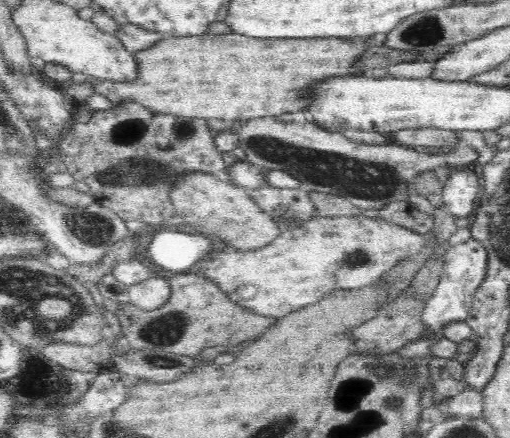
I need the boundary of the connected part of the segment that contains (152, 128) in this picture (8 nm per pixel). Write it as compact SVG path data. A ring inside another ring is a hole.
M129 102L129 104L121 105L121 107L114 106L115 108L105 111L92 111L91 120L89 120L86 124L80 124L73 121L69 132L67 132L63 138L63 142L59 144L61 160L65 163L67 172L71 173L76 181L81 181L89 187L90 193L97 203L101 203L103 206L110 208L125 222L129 220L139 220L139 222L144 222L145 224L159 225L161 222L173 220L173 218L177 218L177 214L175 212L175 207L170 201L171 199L169 199L169 195L171 194L171 190L177 186L176 178L179 175L188 172L213 174L214 172L217 172L217 170L225 169L225 163L223 162L223 157L221 157L221 152L219 152L214 145L215 133L209 128L207 119L169 116L169 114L151 114L153 111L145 109L145 107L137 104L136 102Z

